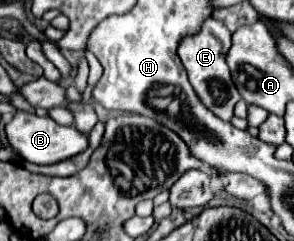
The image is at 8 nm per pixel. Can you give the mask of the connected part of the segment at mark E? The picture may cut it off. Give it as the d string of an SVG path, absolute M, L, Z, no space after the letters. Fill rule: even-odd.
M208 18L208 22L204 22L204 26L198 34L184 38L180 42L182 46L178 46L178 56L188 72L188 80L192 84L194 92L198 94L202 104L210 112L214 112L218 118L222 118L224 122L232 120L234 106L240 100L240 94L234 88L232 78L230 78L230 70L226 66L226 54L230 50L230 42L232 42L232 38L230 38L228 28L222 22L218 22L216 18Z

